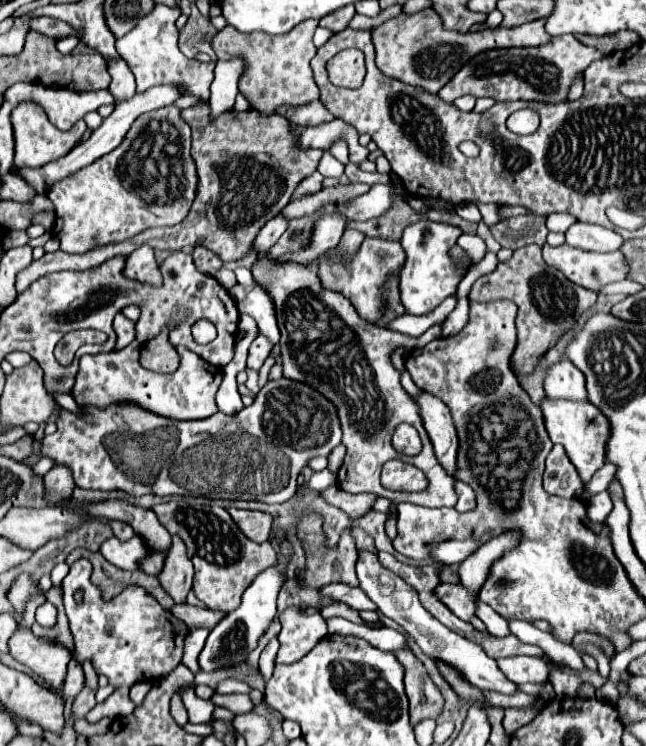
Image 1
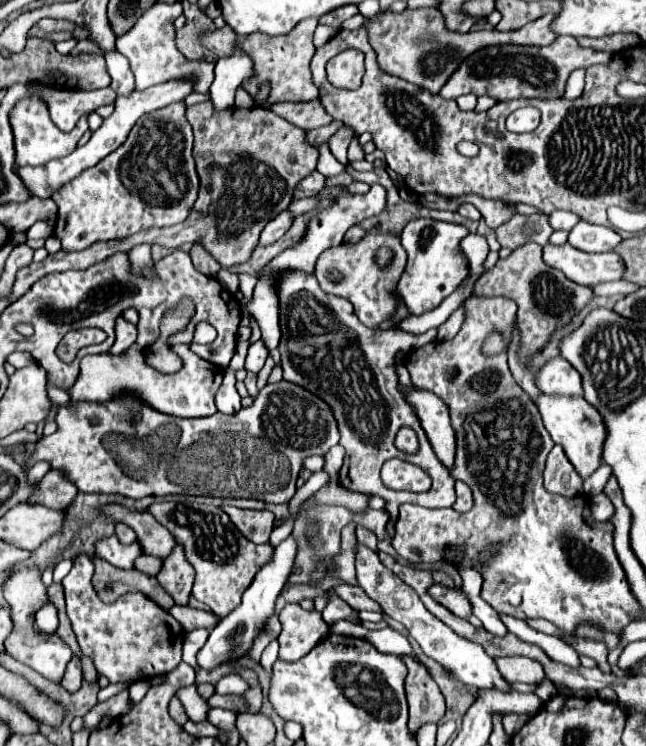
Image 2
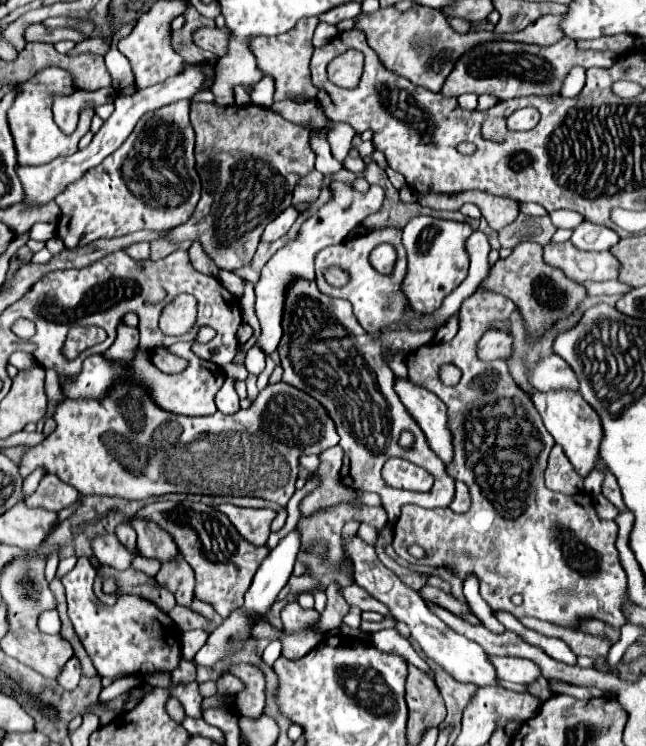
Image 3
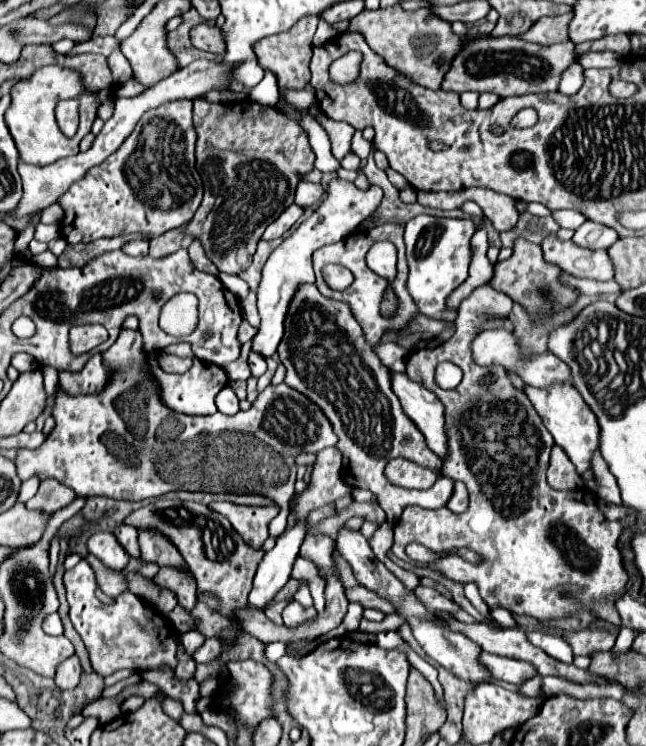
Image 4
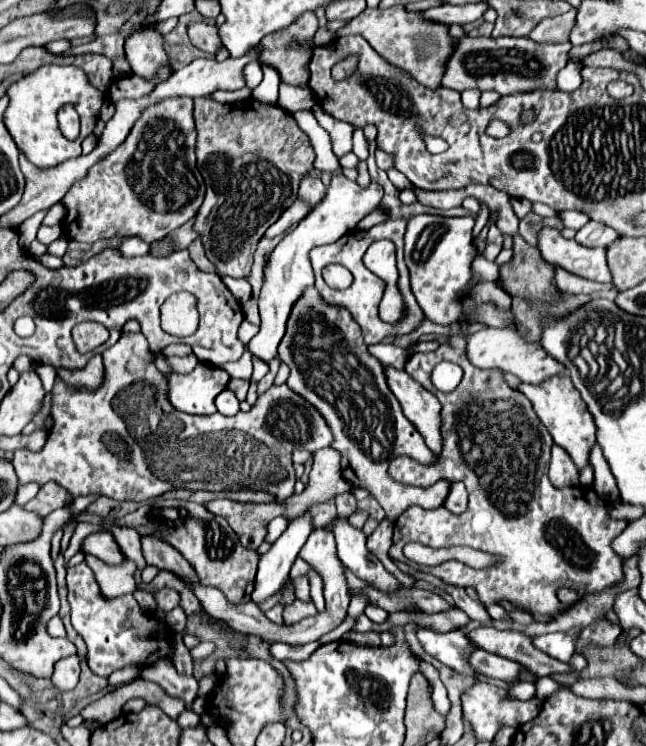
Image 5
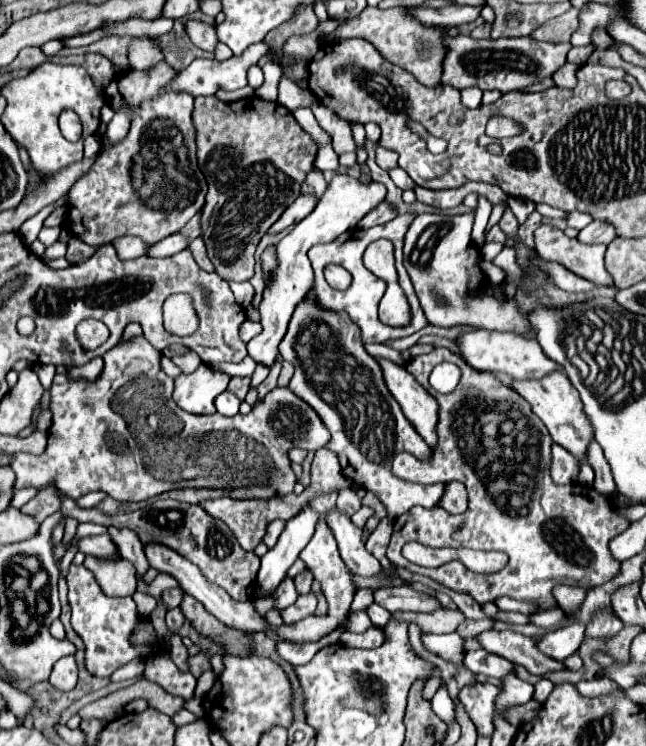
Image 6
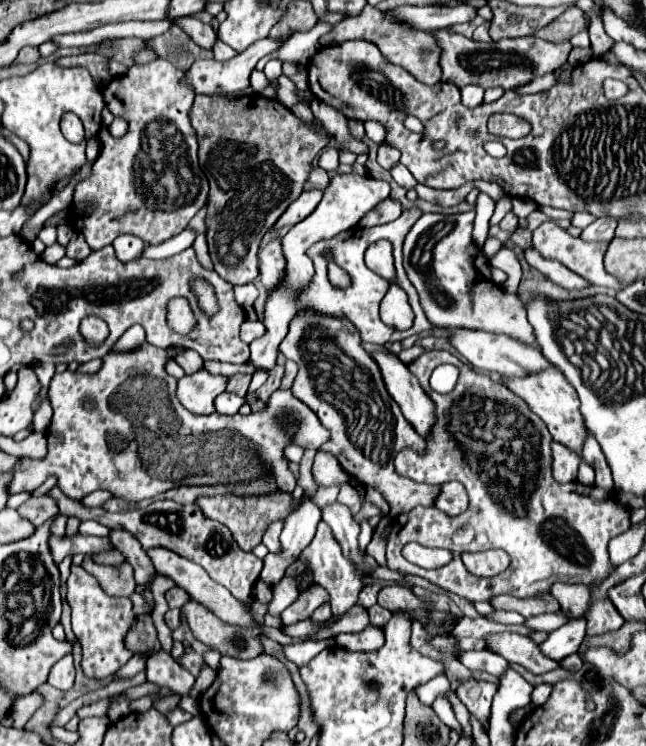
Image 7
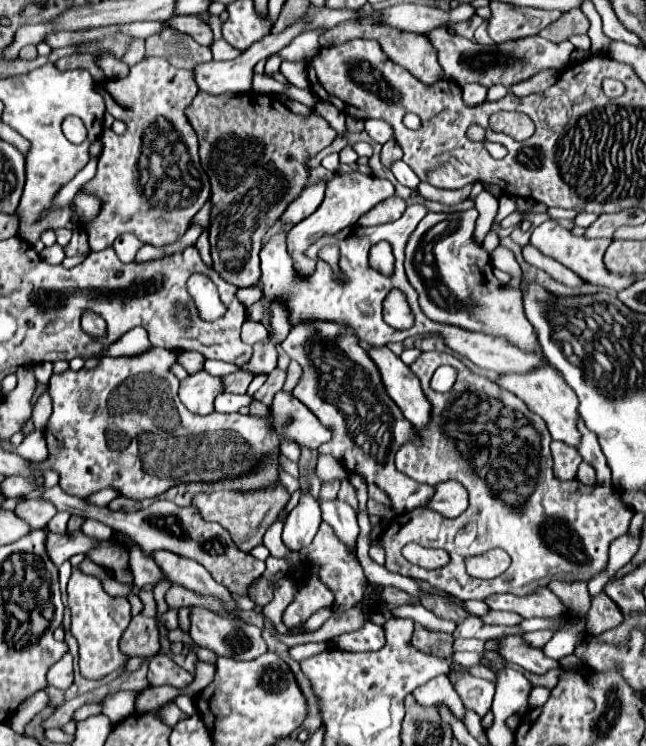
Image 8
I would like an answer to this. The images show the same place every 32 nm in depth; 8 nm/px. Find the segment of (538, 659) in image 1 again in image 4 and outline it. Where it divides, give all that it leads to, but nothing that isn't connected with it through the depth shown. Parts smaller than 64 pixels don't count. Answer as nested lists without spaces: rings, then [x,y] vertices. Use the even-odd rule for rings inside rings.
[[[484,652],[484,664],[492,668],[492,676],[498,680],[514,682],[514,684],[524,684],[532,680],[538,672],[530,662],[516,660],[516,658],[502,658],[502,656],[492,656]]]

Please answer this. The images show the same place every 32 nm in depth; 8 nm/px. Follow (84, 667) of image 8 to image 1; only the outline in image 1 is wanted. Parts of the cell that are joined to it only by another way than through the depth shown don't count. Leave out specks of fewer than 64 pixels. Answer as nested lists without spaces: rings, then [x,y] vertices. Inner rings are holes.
[[[80,558],[70,566],[70,572],[62,580],[62,602],[74,638],[72,658],[80,664],[90,660],[96,674],[104,674],[108,684],[114,686],[114,692],[86,716],[88,722],[98,722],[104,716],[128,716],[136,708],[128,696],[130,688],[144,680],[160,680],[180,664],[190,628],[170,610],[162,608],[152,594],[144,592],[144,588],[130,584],[112,600],[104,600],[102,590],[90,582],[90,560]],[[78,588],[84,590],[82,604],[74,602],[74,592]]]

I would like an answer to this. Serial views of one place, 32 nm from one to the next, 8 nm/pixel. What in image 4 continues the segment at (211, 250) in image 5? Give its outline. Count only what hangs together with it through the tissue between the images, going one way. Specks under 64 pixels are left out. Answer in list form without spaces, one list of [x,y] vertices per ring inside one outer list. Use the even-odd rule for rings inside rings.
[[[194,100],[192,120],[198,134],[196,168],[204,182],[204,198],[194,218],[184,226],[182,232],[202,242],[206,256],[212,258],[220,272],[238,274],[250,266],[264,228],[294,202],[294,190],[298,182],[314,168],[314,152],[308,144],[306,130],[298,122],[284,118],[284,114],[276,112],[276,108],[262,106],[252,100],[232,104]]]

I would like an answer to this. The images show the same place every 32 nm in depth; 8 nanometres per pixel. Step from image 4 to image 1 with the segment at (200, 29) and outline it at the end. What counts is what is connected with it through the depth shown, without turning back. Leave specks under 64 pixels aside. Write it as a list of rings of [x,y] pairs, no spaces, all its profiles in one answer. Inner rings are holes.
[[[306,20],[282,36],[272,36],[264,32],[240,32],[232,26],[222,28],[212,38],[212,48],[218,60],[244,60],[244,72],[240,76],[238,88],[250,104],[250,110],[256,110],[264,116],[278,114],[280,106],[302,106],[320,98],[320,88],[314,82],[310,60],[316,56],[316,46],[312,44],[314,30],[318,20]]]

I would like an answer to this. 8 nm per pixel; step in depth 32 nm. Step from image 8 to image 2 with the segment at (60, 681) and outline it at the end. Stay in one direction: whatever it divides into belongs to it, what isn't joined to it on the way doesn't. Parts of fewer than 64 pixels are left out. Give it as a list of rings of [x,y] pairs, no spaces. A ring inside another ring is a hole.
[[[74,656],[74,658],[68,662],[66,674],[64,674],[64,678],[62,678],[60,684],[62,684],[62,688],[66,688],[70,694],[74,694],[76,690],[80,690],[82,680],[84,680],[84,676],[82,676],[82,668],[80,668],[80,660]]]

